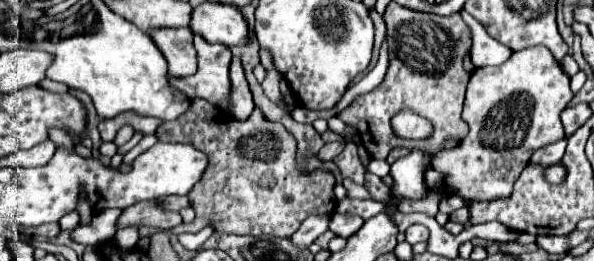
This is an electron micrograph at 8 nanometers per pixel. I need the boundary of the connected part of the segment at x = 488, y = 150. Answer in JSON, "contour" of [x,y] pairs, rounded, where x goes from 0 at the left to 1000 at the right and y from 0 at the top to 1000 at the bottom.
{"contour":[[[891,180],[880,195],[867,195],[860,226],[840,257],[806,257],[793,287],[779,418],[779,456],[790,479],[790,517],[773,548],[773,563],[742,579],[726,617],[726,640],[746,663],[749,709],[759,716],[766,747],[773,747],[779,770],[800,778],[854,762],[864,739],[867,686],[877,670],[897,579],[951,525],[948,479],[941,471],[941,441],[961,379],[965,349],[958,333],[958,287],[944,264],[941,234],[931,226],[928,195],[921,195],[918,180]]]}

